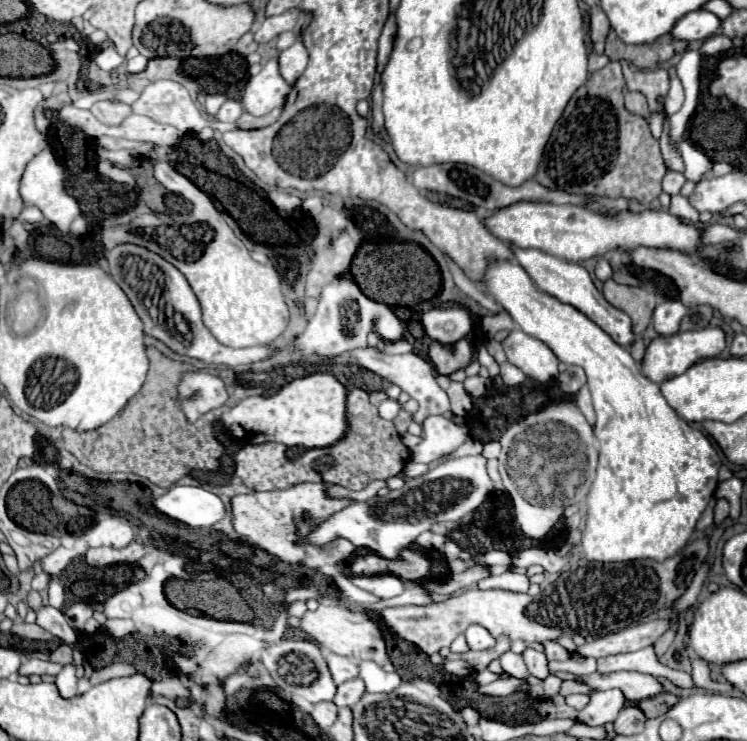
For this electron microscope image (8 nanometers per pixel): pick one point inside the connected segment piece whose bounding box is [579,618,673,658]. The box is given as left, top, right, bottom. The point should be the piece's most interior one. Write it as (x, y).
(637, 637)

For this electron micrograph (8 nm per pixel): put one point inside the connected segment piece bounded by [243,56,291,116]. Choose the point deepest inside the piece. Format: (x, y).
(267, 90)

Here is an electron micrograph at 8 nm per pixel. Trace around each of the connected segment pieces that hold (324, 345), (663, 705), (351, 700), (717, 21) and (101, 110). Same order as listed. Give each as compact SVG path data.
M335 278L321 290L317 312L313 320L307 324L307 330L299 338L295 338L293 352L303 356L309 354L331 356L361 348L367 344L367 334L373 330L377 316L379 316L379 304L369 300L353 280Z
M663 694L663 696L655 696L655 698L649 698L649 700L643 700L643 702L637 702L637 706L645 712L647 718L659 718L663 716L679 698L673 696L673 694Z
M355 678L355 680L339 684L333 702L337 706L355 706L363 694L365 694L365 684L361 678Z
M697 10L697 12L689 12L685 18L681 18L675 28L671 30L673 38L677 40L707 40L713 34L717 34L717 30L721 28L721 18L717 18L713 12L707 10Z
M97 102L93 106L93 112L105 124L121 124L131 114L131 108L121 102Z

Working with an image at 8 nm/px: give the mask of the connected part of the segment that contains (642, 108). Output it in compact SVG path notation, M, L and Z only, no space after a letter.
M625 92L625 108L633 114L647 116L649 114L649 104L641 92Z

